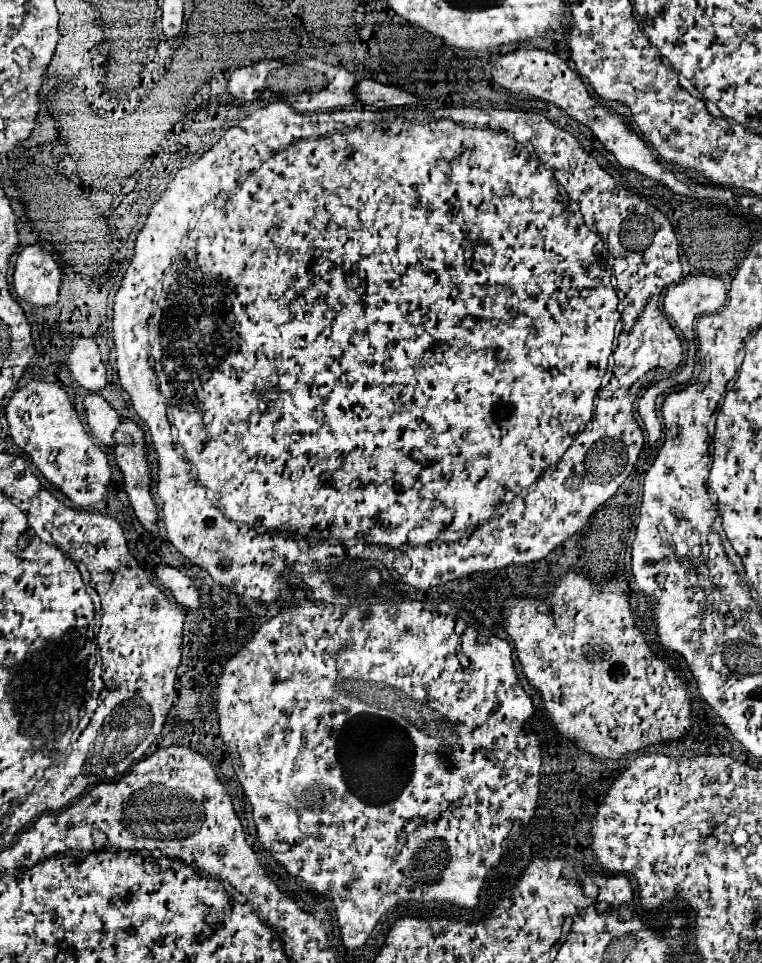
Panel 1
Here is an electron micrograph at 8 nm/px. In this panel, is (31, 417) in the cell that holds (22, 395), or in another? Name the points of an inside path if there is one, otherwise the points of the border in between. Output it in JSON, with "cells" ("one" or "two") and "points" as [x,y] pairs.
{"cells":"one","points":[[23,404],[34,409]]}

